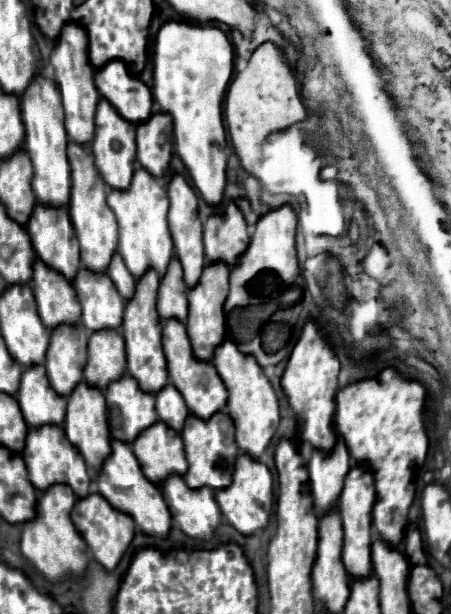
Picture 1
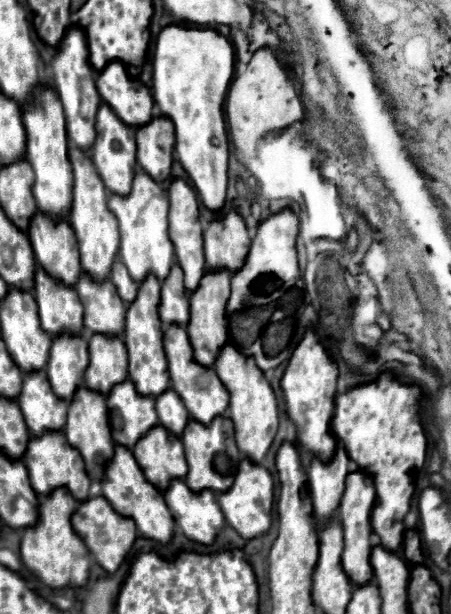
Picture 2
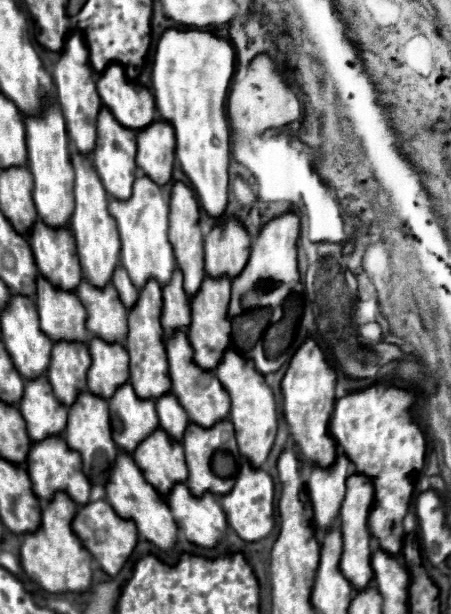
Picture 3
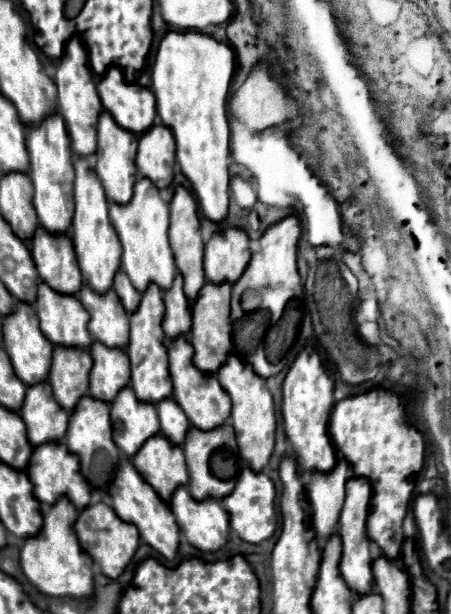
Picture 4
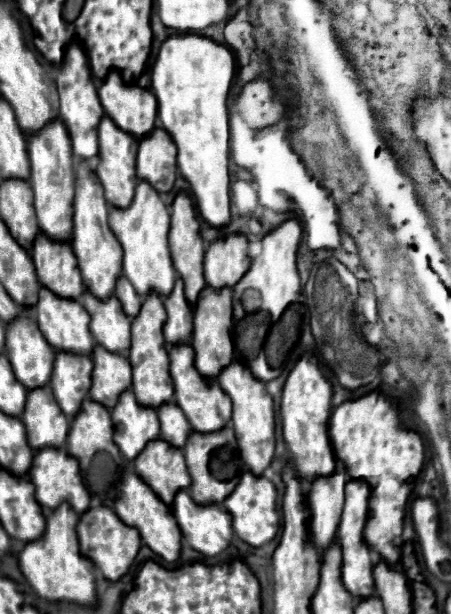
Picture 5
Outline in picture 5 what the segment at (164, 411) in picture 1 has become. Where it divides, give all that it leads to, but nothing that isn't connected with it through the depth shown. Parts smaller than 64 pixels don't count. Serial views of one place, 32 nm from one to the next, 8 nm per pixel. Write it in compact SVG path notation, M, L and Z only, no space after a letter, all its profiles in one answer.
M164 404L164 408L158 408L158 420L160 420L160 434L166 442L170 442L174 448L184 448L188 434L192 432L192 426L188 420L184 420L184 412L176 408L176 404Z

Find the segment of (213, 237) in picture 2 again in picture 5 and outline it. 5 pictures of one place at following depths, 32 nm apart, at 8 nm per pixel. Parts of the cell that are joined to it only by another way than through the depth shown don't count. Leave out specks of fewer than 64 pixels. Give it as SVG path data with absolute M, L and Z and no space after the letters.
M226 234L206 248L204 278L214 288L234 286L250 268L248 238L244 234Z

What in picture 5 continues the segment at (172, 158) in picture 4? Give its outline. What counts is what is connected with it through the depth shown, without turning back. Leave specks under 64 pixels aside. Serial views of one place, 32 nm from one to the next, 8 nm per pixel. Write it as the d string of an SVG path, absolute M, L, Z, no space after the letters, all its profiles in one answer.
M154 128L148 140L140 140L136 156L140 180L148 180L158 192L168 192L176 180L176 144L164 128Z

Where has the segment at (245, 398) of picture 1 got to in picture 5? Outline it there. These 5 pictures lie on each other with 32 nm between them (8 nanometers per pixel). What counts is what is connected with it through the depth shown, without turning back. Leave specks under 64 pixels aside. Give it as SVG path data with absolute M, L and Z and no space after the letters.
M232 360L232 364L228 368L224 368L224 372L220 372L218 384L232 400L232 428L236 432L242 462L252 474L260 476L268 468L268 464L272 462L272 456L274 456L276 418L274 418L272 396L268 394L264 382L254 378L250 368L242 366L238 360Z

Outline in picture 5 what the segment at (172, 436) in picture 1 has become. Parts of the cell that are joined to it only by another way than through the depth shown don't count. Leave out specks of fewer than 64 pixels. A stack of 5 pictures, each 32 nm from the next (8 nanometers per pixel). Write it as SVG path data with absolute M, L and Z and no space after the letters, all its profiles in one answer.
M162 438L152 440L152 444L148 444L140 456L136 456L134 468L166 506L172 506L174 494L178 490L190 486L182 450L172 448Z

